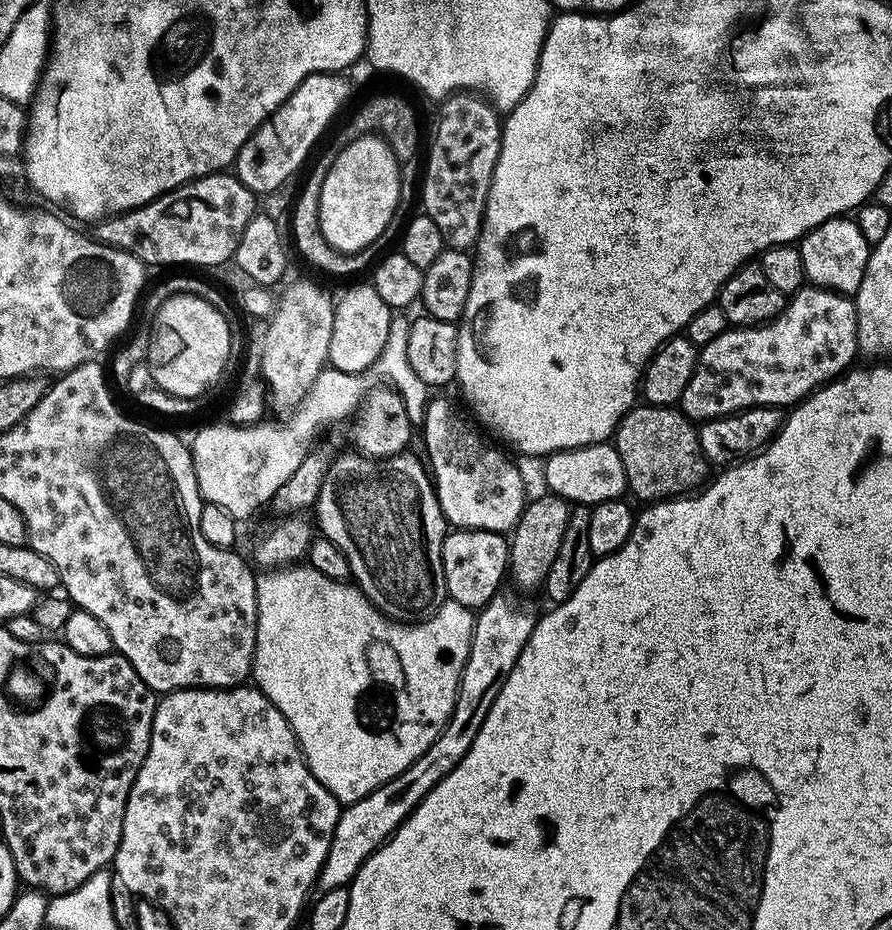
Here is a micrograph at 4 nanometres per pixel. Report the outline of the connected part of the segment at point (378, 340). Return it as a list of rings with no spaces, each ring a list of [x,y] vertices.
[[[366,282],[361,288],[352,288],[339,298],[334,318],[333,341],[330,343],[331,367],[346,374],[368,371],[379,362],[390,338],[390,326],[394,310],[382,300],[376,287]]]

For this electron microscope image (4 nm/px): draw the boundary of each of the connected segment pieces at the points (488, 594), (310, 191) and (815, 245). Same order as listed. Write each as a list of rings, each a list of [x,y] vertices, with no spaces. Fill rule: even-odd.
[[[463,530],[449,531],[444,549],[442,550],[442,570],[446,574],[448,598],[451,603],[461,604],[473,610],[483,610],[495,596],[501,595],[500,588],[510,576],[512,550],[509,541],[498,532],[466,532]]]
[[[334,146],[334,148],[328,148],[324,153],[321,151],[319,153],[320,161],[317,162],[316,165],[313,163],[311,165],[312,173],[308,176],[308,181],[304,184],[304,189],[300,192],[300,197],[296,200],[296,205],[292,208],[292,236],[290,232],[290,240],[294,245],[294,252],[301,256],[302,259],[305,260],[306,263],[309,264],[312,268],[317,268],[318,271],[321,272],[324,276],[337,276],[340,280],[348,280],[351,276],[356,276],[359,272],[364,272],[368,267],[371,269],[373,267],[374,261],[372,262],[371,251],[367,252],[339,252],[338,250],[334,250],[334,246],[330,246],[330,242],[326,242],[326,238],[322,234],[322,222],[320,221],[320,203],[322,202],[322,186],[326,186],[326,178],[330,174],[330,170],[334,166],[334,162],[338,162],[338,158],[340,157],[340,148]]]
[[[837,218],[818,226],[798,245],[802,254],[802,266],[809,285],[825,288],[828,292],[840,292],[849,298],[862,290],[866,270],[870,266],[873,245],[866,242],[859,223],[852,218]]]

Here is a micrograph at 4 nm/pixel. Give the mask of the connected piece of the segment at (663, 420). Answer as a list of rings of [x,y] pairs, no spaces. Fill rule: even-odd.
[[[679,407],[633,408],[616,427],[614,447],[622,458],[622,466],[626,466],[629,493],[645,500],[645,505],[687,497],[709,483],[710,465],[702,454],[697,425]]]

